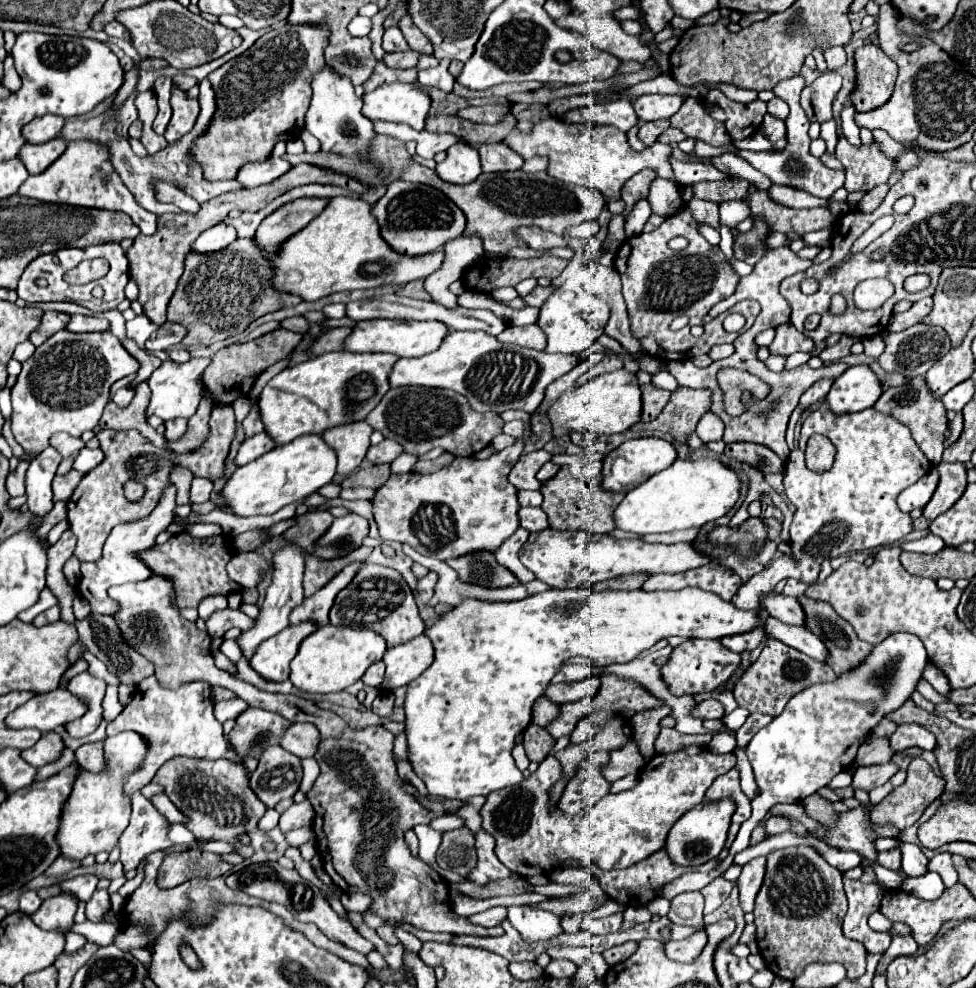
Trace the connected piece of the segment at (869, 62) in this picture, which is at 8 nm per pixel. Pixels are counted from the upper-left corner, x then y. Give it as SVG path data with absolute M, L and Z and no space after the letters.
M860 46L856 50L856 72L858 84L850 96L856 112L868 112L884 104L898 76L896 64L878 46Z

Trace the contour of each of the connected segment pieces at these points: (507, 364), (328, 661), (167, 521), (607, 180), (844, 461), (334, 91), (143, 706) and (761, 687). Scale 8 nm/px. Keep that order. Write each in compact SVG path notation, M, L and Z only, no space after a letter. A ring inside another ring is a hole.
M448 332L448 336L444 338L444 342L440 344L438 350L422 356L422 358L400 358L390 376L388 382L392 388L400 388L400 386L432 386L432 388L450 388L460 392L462 396L468 398L470 406L478 412L496 412L502 414L504 410L516 408L516 410L524 410L529 414L533 414L538 408L538 398L544 398L544 390L550 382L554 382L556 378L564 376L566 372L570 372L576 364L580 362L580 358L576 354L546 354L546 352L538 352L538 350L528 350L528 348L520 348L516 344L502 344L498 342L494 336L488 336L484 332Z
M320 626L308 638L302 640L298 654L290 662L290 682L302 692L330 694L342 692L362 678L370 664L382 660L386 652L384 638L376 636L372 630L354 630L340 626Z
M168 484L156 504L156 508L140 518L140 520L130 520L130 522L124 522L124 524L118 524L106 544L104 544L104 550L102 550L102 558L96 560L96 562L84 562L80 572L82 572L82 578L76 586L76 592L88 600L90 604L90 610L92 614L110 614L116 610L116 602L108 598L106 590L114 584L122 584L122 582L138 582L138 580L146 580L148 576L152 576L152 572L142 564L142 560L138 558L138 554L142 550L148 550L150 546L154 546L154 540L156 536L172 524L172 518L174 518L174 506L176 506L176 486L174 484Z
M552 116L536 122L530 134L518 132L514 128L504 138L504 144L510 146L514 152L518 152L524 160L530 160L534 156L546 156L550 160L548 174L552 178L568 184L596 188L608 198L620 198L618 190L622 188L622 184L644 168L652 168L662 178L672 178L670 146L656 142L644 152L636 152L630 148L626 134L620 134L620 144L614 144L614 134L600 134L598 130L586 132L584 128L580 128L580 124L568 124Z
M824 402L814 406L802 424L798 450L792 450L786 460L784 474L786 496L796 508L790 526L794 560L788 556L774 560L738 588L732 604L740 610L756 610L760 616L770 616L762 606L762 598L770 594L782 578L814 584L824 560L902 540L912 530L912 518L898 508L896 496L928 474L928 470L928 458L914 444L908 428L894 418L884 416L874 408L848 416L832 416ZM812 434L824 434L836 446L836 462L824 474L810 472L804 464L804 448Z
M324 66L312 80L312 102L306 112L306 130L320 140L324 152L334 152L342 156L352 156L356 160L368 160L370 142L376 134L374 124L362 116L362 100L356 98L350 80L336 76L328 66Z
M154 676L148 680L142 680L138 684L138 692L134 700L124 708L124 712L112 720L106 728L108 736L116 736L124 730L134 730L140 732L144 738L150 742L148 750L148 760L142 768L142 772L136 772L128 778L126 792L134 794L140 792L150 780L154 778L156 770L170 760L172 756L188 756L188 758L206 758L206 760L236 760L240 758L226 748L226 738L222 734L222 724L214 718L212 714L212 702L210 702L210 684L204 682L194 682L180 686L178 690L166 690L158 684Z
M766 638L758 660L744 672L744 676L736 682L732 692L734 692L734 698L740 708L746 708L748 712L770 714L772 718L776 718L794 694L802 692L804 688L808 688L812 684L834 682L834 680L836 680L836 674L832 672L832 668L828 664L818 664L816 660L804 656L802 652L782 644L780 640Z

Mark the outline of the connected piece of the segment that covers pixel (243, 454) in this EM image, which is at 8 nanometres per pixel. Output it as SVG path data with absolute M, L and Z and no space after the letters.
M260 432L260 434L256 434L256 436L252 436L252 438L248 438L248 440L242 442L242 446L240 446L240 450L238 450L236 458L234 458L234 464L236 466L244 466L244 464L256 460L258 456L266 454L274 446L276 444L272 442L272 438L266 432Z

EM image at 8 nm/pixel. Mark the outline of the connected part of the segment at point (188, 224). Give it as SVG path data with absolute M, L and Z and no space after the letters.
M300 164L290 168L284 176L280 176L278 180L264 184L264 186L256 186L256 188L242 188L242 190L234 190L234 192L226 192L220 194L208 202L202 204L200 212L196 216L188 216L188 214L162 214L158 216L158 228L152 236L138 236L134 240L134 244L128 248L126 256L130 260L130 278L138 284L140 296L138 302L144 306L144 314L154 322L154 324L164 324L166 322L166 308L168 302L176 290L176 284L182 276L184 270L184 258L186 254L192 250L194 240L208 228L220 224L232 210L248 210L248 212L258 212L260 208L264 208L268 202L272 202L274 198L278 198L280 194L296 188L296 186L304 186L304 184L334 184L334 186L342 186L352 190L354 194L362 194L366 188L356 182L350 180L342 174L336 174L332 170L322 170L310 164Z

